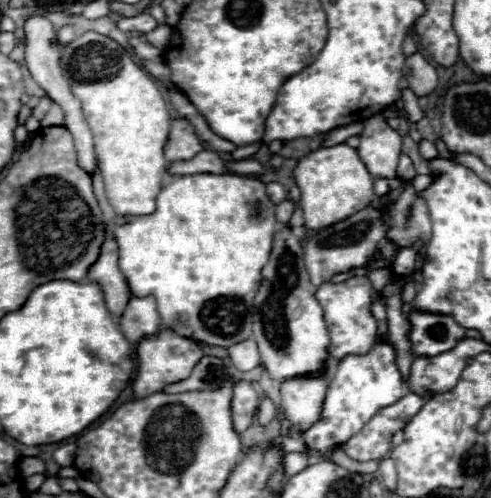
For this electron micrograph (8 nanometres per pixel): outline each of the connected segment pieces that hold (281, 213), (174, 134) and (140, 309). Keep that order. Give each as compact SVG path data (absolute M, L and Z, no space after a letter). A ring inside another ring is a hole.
M286 199L286 201L278 203L278 205L276 205L276 219L278 219L280 223L288 223L288 221L290 221L290 217L292 217L294 207L296 207L296 205L294 205L290 199Z
M174 119L170 139L166 143L166 159L170 163L188 161L202 149L202 139L196 135L194 127L186 119Z
M132 297L122 319L120 329L130 343L140 341L144 335L156 333L162 329L162 319L152 297Z

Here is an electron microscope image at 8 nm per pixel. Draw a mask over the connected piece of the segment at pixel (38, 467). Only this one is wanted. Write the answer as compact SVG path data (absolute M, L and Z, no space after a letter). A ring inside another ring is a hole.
M26 457L26 459L22 459L18 467L20 467L20 473L22 473L24 479L28 479L28 477L34 475L34 473L44 473L44 471L46 471L44 461L42 461L42 459L36 459L36 457Z

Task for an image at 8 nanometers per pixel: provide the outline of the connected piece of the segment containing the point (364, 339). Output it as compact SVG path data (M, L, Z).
M352 277L344 283L322 283L316 291L316 299L324 309L324 321L330 331L330 355L334 359L344 359L346 355L364 355L378 341L376 319L370 311L372 305L372 285L366 277Z

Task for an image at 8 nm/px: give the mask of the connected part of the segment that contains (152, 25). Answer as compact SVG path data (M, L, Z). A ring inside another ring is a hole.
M142 13L138 17L132 17L132 19L120 19L116 23L116 27L120 31L138 31L138 33L148 33L152 29L156 29L160 23L150 15L150 13Z

